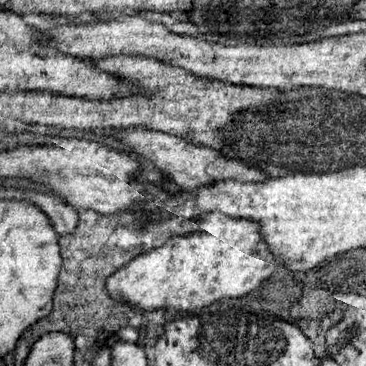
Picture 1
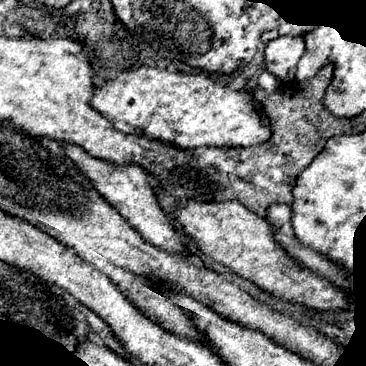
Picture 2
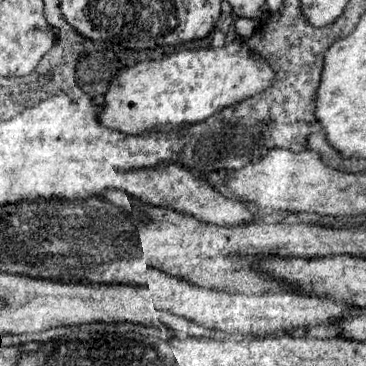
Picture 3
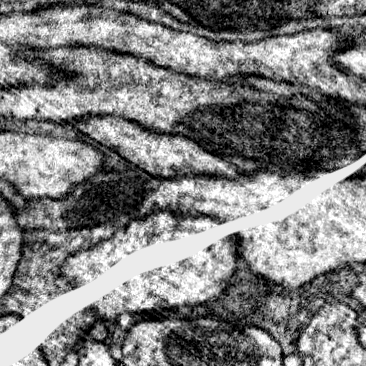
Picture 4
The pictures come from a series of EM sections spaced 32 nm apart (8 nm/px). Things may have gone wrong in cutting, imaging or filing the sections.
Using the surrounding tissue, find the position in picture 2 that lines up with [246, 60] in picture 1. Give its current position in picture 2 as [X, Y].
[51, 267]

